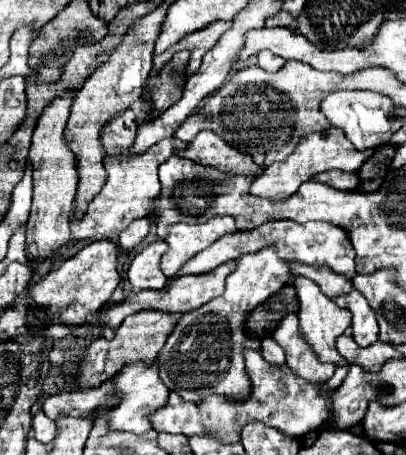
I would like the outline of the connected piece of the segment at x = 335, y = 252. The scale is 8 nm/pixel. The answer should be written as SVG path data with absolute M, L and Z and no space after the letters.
M290 220L266 222L260 228L256 228L254 232L234 232L230 236L222 236L210 248L202 250L198 256L194 256L190 262L186 262L186 266L182 268L182 272L178 276L212 272L212 268L216 268L216 266L220 266L220 264L224 264L228 260L236 260L236 258L240 258L244 254L258 252L258 250L268 248L268 246L274 246L282 260L302 262L302 264L326 264L328 268L332 268L338 274L344 274L346 278L356 276L356 270L354 270L356 252L352 248L352 242L350 242L346 230L342 230L340 226L328 224L328 222L304 222L304 224L298 224L298 222L290 222Z

